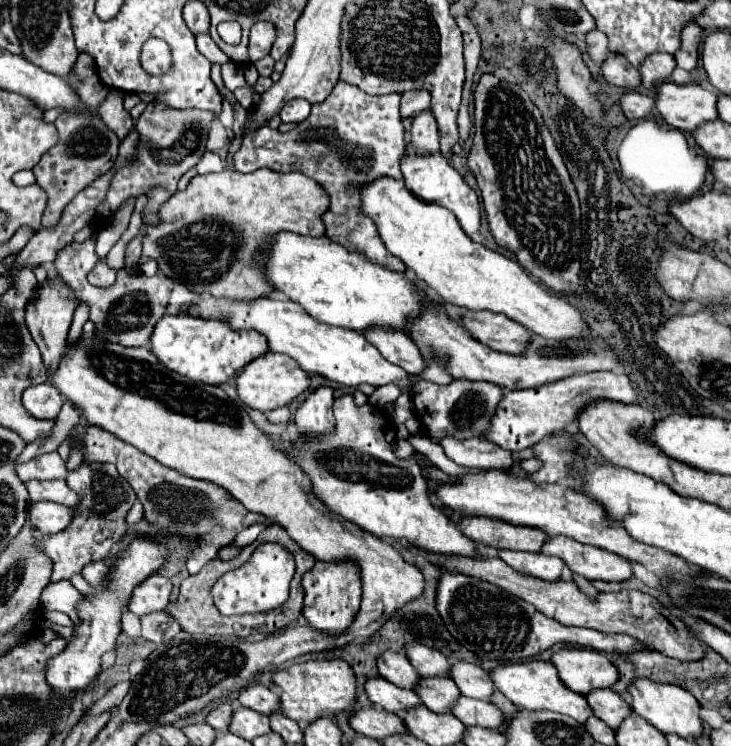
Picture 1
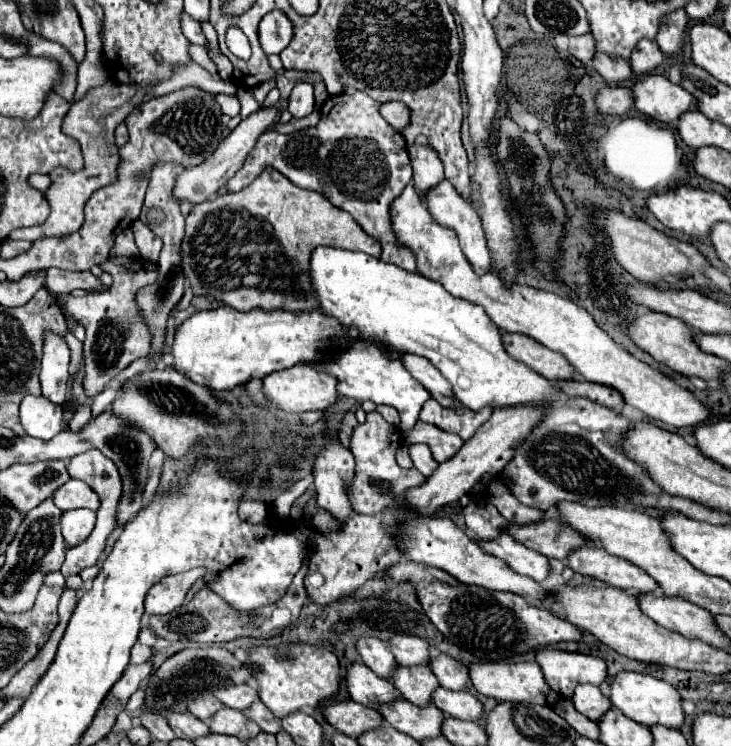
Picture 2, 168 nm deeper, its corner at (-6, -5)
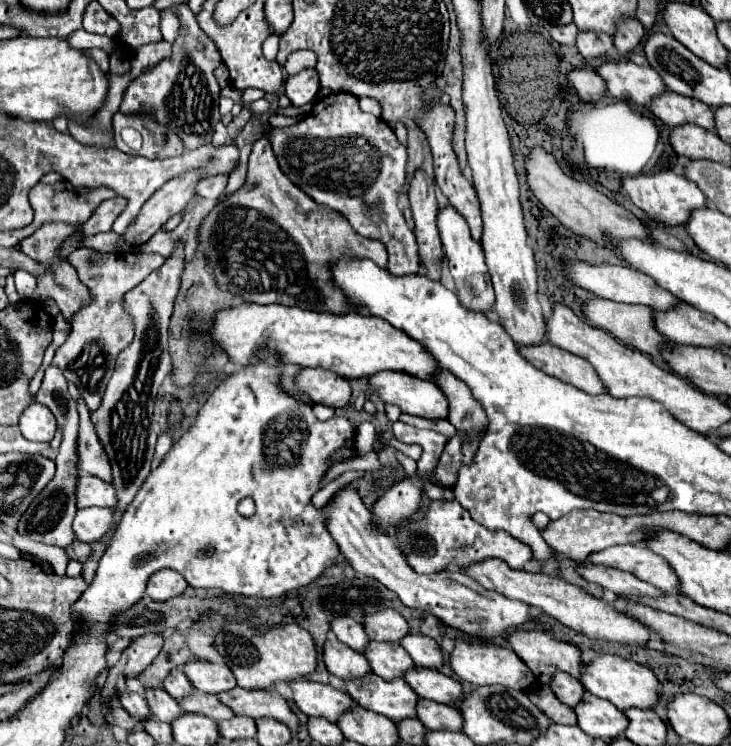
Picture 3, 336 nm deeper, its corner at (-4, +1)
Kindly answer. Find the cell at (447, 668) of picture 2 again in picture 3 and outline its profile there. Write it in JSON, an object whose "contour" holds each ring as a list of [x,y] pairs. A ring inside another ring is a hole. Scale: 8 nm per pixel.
{"contour":[[[406,634],[400,640],[400,646],[410,654],[416,666],[422,668],[438,668],[442,664],[442,650],[440,646],[422,634]]]}

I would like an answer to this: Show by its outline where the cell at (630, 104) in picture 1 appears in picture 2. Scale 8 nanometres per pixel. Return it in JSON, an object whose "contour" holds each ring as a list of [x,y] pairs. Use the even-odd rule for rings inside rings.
{"contour":[[[604,88],[596,94],[596,106],[602,114],[624,116],[634,108],[634,96],[630,88]]]}

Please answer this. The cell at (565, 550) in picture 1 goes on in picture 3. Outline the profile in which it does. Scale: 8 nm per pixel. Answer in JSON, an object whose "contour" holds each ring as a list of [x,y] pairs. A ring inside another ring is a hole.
{"contour":[[[624,544],[612,546],[608,550],[592,554],[590,562],[600,562],[604,566],[616,566],[618,570],[628,570],[636,574],[636,578],[664,590],[666,594],[678,592],[678,578],[672,570],[670,562],[642,544]]]}

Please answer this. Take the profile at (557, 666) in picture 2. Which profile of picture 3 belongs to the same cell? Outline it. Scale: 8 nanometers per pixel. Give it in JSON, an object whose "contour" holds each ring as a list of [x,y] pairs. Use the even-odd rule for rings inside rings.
{"contour":[[[516,630],[506,636],[506,642],[542,684],[550,682],[554,670],[564,670],[570,676],[578,676],[582,670],[580,650],[548,632]]]}

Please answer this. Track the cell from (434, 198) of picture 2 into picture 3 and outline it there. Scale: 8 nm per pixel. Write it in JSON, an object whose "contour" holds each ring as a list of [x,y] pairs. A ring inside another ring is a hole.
{"contour":[[[452,206],[438,212],[438,230],[440,230],[444,254],[448,258],[450,274],[452,274],[454,284],[456,284],[456,294],[458,294],[462,306],[466,306],[468,310],[474,310],[474,312],[482,312],[482,314],[490,312],[494,306],[494,290],[492,290],[492,282],[490,282],[488,268],[484,262],[482,246],[470,236],[468,224],[464,222],[464,218],[460,218],[452,210]]]}

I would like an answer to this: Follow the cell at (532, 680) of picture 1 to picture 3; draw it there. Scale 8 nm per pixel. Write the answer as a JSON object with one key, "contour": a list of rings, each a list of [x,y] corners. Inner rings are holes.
{"contour":[[[462,638],[454,640],[454,650],[450,654],[450,668],[460,680],[466,680],[474,686],[486,686],[486,684],[502,684],[506,688],[514,690],[528,690],[532,686],[532,672],[524,662],[504,646],[494,646],[494,644],[470,644]]]}

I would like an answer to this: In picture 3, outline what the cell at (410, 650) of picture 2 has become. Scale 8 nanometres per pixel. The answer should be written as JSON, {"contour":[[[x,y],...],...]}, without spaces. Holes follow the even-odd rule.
{"contour":[[[378,610],[364,616],[364,630],[370,640],[378,642],[400,642],[410,632],[408,622],[396,610]]]}

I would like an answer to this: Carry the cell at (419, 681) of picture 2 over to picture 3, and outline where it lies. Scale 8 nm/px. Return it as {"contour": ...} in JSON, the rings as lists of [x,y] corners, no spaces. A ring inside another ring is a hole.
{"contour":[[[368,642],[364,648],[364,658],[372,666],[372,672],[384,680],[392,680],[396,676],[402,676],[404,670],[414,668],[408,652],[396,642]]]}

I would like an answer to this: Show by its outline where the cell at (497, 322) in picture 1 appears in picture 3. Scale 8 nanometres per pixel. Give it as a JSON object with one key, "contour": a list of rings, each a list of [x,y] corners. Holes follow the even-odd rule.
{"contour":[[[552,344],[530,346],[528,350],[520,348],[520,354],[526,356],[526,360],[538,370],[544,370],[548,376],[554,376],[560,382],[572,384],[582,392],[588,392],[594,396],[606,392],[596,370],[590,366],[590,362],[586,362],[580,356],[568,354],[566,350],[560,350]]]}

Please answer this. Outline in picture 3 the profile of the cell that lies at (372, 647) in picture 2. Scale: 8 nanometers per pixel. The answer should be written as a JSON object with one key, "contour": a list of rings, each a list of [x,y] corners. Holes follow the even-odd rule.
{"contour":[[[338,616],[338,618],[334,618],[330,630],[334,632],[334,636],[336,636],[340,642],[348,644],[352,650],[356,650],[356,652],[360,652],[360,654],[362,654],[364,646],[368,644],[368,636],[364,634],[364,626],[358,624],[356,620],[348,618],[348,616]]]}

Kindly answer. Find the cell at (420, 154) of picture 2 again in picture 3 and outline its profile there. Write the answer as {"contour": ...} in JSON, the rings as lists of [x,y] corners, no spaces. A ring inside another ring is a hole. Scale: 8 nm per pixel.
{"contour":[[[418,170],[412,178],[410,186],[410,208],[414,214],[414,234],[418,242],[418,254],[422,264],[426,266],[426,278],[440,280],[442,274],[442,242],[436,228],[436,216],[438,216],[438,204],[436,204],[436,184],[430,180],[430,176],[424,170]]]}

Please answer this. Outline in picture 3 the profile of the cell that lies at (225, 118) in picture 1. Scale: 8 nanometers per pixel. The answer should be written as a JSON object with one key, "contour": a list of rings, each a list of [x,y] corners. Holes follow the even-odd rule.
{"contour":[[[162,10],[162,12],[160,12],[160,22],[162,22],[160,30],[162,30],[164,40],[174,42],[174,40],[176,40],[176,34],[178,34],[178,26],[180,26],[176,14],[172,14],[170,10]]]}

